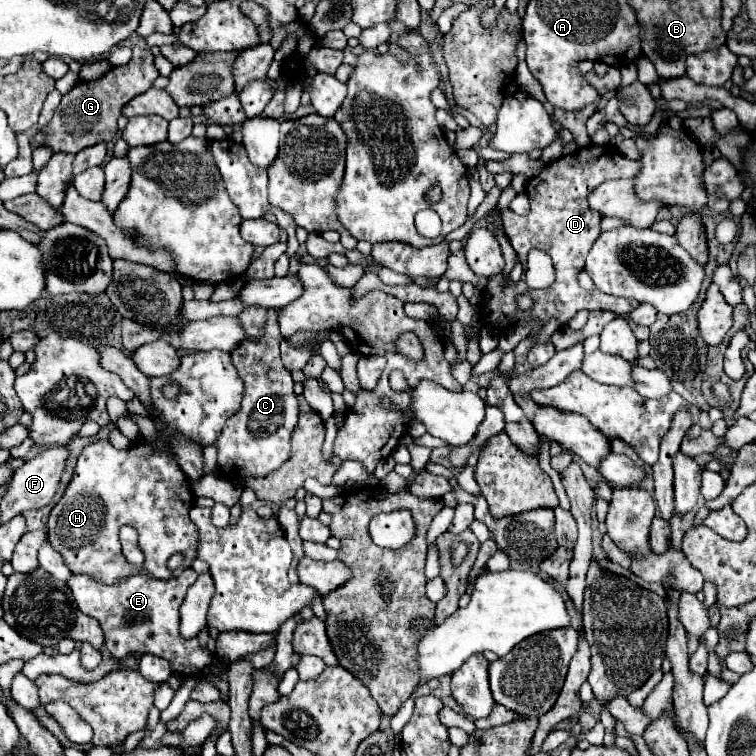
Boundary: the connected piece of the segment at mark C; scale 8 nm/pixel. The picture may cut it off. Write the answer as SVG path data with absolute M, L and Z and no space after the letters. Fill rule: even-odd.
M269 310L263 340L245 340L231 352L233 364L245 384L241 408L225 422L221 436L215 440L219 470L227 478L245 484L247 478L267 476L291 458L291 434L299 420L297 396L293 392L291 372L285 370L279 358L279 322L275 310Z

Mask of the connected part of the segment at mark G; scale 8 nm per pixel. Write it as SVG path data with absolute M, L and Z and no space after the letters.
M133 48L133 58L127 66L111 68L105 76L93 82L85 82L85 80L77 82L63 96L53 120L31 138L31 148L35 150L37 146L47 146L53 152L77 154L79 150L91 144L113 140L113 136L117 134L117 118L121 116L121 108L131 98L147 92L157 76L159 72L153 64L153 54L143 48Z

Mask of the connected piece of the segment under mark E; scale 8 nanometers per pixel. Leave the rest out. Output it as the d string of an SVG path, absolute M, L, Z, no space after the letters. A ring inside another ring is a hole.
M185 568L179 576L167 580L151 580L147 576L131 576L121 586L105 586L89 576L73 574L69 588L83 614L95 618L105 634L105 646L117 660L129 658L131 654L155 654L169 660L173 674L183 678L195 678L203 674L211 662L211 652L201 646L197 638L183 638L179 632L179 606L185 598L187 588L197 580L193 568Z

